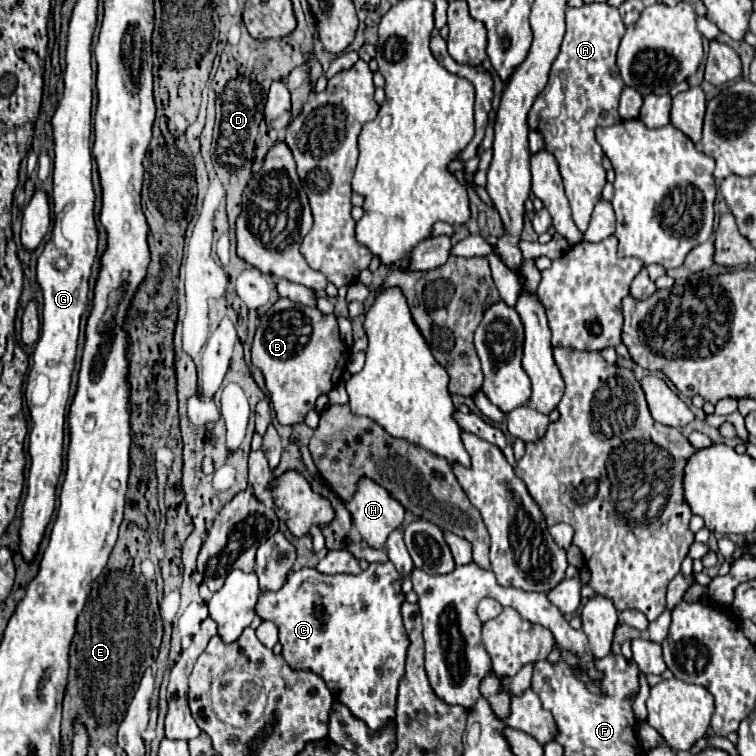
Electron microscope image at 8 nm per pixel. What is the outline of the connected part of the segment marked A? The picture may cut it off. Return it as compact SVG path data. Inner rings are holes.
M583 4L581 8L569 8L565 22L567 32L561 52L553 62L553 72L557 72L563 82L563 110L557 118L545 120L539 116L545 100L539 98L529 114L529 126L543 134L547 150L555 154L563 186L571 202L573 220L577 228L585 232L593 206L601 198L601 190L605 186L605 170L601 166L603 150L595 140L595 128L611 126L621 120L617 106L625 84L617 68L617 50L625 34L625 24L619 16L619 10L609 4Z

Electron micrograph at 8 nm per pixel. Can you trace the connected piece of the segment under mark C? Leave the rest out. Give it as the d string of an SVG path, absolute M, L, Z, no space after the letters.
M391 562L369 564L367 570L357 574L357 586L353 574L327 576L313 568L303 568L287 576L285 584L277 592L261 592L255 612L261 620L271 620L279 628L279 642L283 646L283 658L295 670L311 670L319 674L335 700L345 704L353 716L367 722L369 728L381 730L395 714L397 686L405 672L407 636L401 622L401 604L405 594L401 590L401 576Z

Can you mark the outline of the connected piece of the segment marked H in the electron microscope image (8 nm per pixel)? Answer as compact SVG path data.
M367 476L359 478L357 490L347 502L347 510L351 512L353 528L359 538L373 548L385 548L389 532L401 528L405 514L405 508Z

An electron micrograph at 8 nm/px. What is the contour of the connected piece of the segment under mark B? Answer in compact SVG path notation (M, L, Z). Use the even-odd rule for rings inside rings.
M279 298L265 316L259 318L259 326L255 332L255 342L251 348L253 364L263 372L265 384L271 396L271 404L275 408L277 420L281 424L297 424L303 422L305 414L313 410L319 394L327 394L343 376L343 370L349 362L349 348L341 342L337 320L333 314L325 316L317 308L309 308L303 304L295 304L287 298Z

